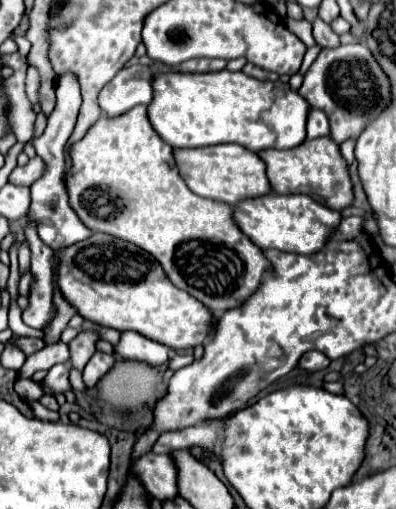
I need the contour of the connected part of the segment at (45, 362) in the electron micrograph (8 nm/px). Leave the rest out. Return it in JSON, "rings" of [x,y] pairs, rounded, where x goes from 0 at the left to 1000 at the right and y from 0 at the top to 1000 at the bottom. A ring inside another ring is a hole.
{"rings":[[[144,672],[144,676],[114,680],[109,688],[78,695],[68,703],[68,711],[58,715],[58,723],[48,727],[48,739],[78,743],[83,731],[93,731],[93,727],[124,727],[134,715],[169,711],[169,707],[174,707],[174,684],[169,684],[169,676]]]}

